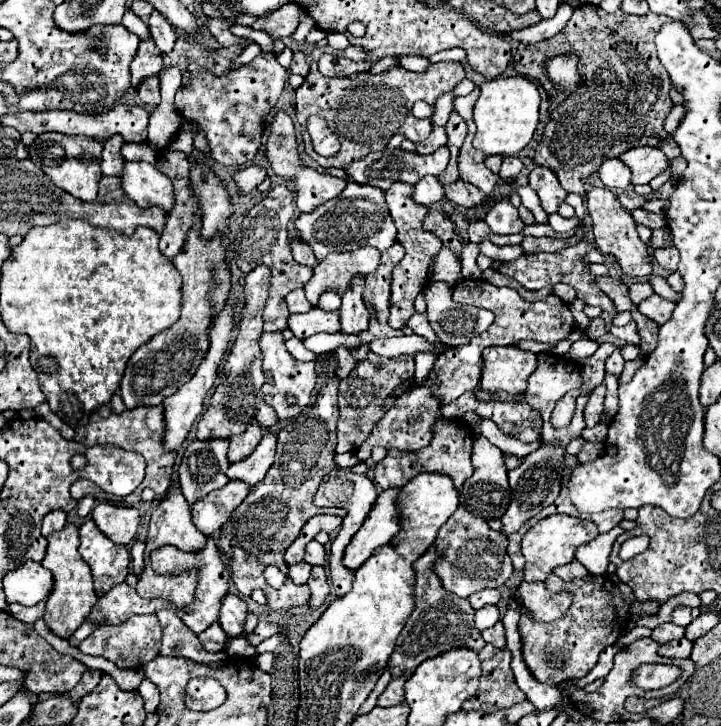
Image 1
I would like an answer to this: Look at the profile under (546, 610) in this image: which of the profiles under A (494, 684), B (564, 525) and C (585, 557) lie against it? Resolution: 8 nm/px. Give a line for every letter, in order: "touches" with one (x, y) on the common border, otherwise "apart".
A: apart
B: touches (533, 582)
C: apart

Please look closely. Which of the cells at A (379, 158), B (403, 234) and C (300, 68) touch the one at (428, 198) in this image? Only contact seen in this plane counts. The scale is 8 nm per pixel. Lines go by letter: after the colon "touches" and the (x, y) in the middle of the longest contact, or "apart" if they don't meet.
A: touches (425, 176)
B: touches (416, 201)
C: apart

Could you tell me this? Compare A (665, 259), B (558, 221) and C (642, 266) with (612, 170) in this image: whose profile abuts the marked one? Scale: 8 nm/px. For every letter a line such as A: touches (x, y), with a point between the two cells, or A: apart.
A: apart
B: apart
C: touches (611, 189)

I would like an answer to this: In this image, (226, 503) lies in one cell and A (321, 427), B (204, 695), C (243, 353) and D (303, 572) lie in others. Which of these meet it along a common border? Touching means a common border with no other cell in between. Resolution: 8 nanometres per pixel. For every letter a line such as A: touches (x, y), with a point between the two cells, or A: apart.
A: touches (236, 507)
B: apart
C: apart
D: apart

